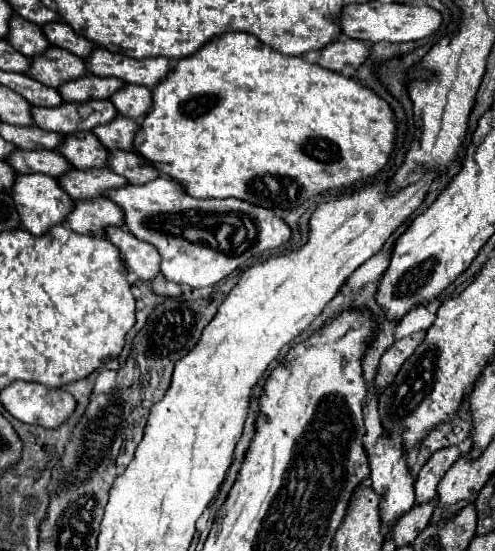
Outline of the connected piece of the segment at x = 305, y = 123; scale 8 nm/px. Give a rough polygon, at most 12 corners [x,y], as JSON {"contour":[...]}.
{"contour":[[228,32],[154,88],[136,152],[272,210],[388,164],[394,110]]}

